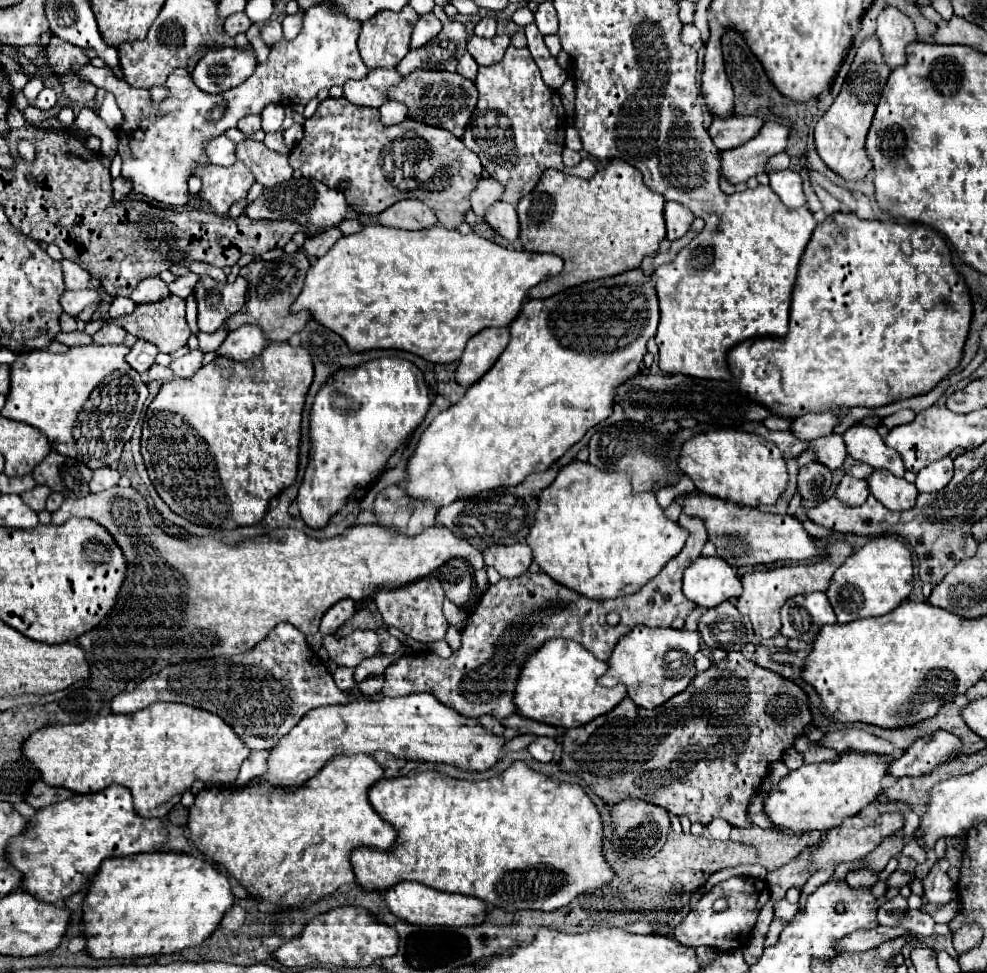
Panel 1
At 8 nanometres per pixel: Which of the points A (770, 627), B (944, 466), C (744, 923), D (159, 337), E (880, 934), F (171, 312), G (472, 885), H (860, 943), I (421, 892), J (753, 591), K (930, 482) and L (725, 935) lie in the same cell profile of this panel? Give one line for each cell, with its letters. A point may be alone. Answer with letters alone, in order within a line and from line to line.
A J
B K
C L
D F
E H
G
I

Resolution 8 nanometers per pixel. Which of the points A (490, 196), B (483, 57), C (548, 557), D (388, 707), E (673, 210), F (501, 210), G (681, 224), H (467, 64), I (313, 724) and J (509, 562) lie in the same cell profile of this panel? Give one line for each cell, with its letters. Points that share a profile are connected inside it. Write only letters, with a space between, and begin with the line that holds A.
A
B
C
D I
E G
F
H
J

